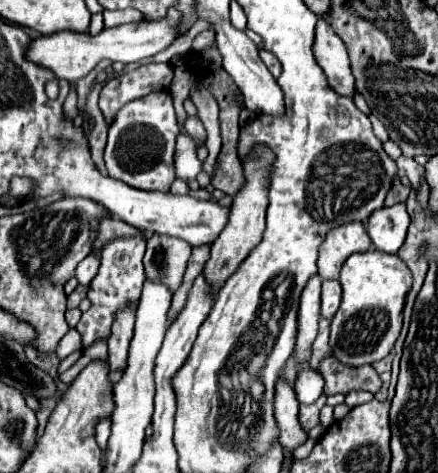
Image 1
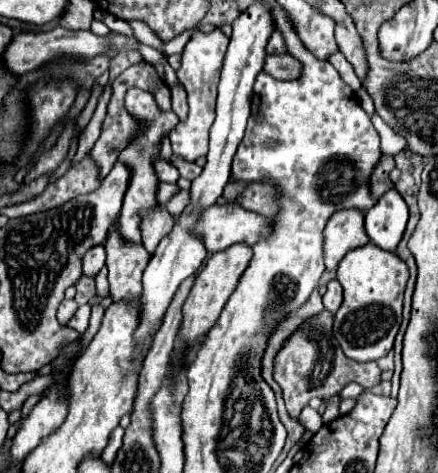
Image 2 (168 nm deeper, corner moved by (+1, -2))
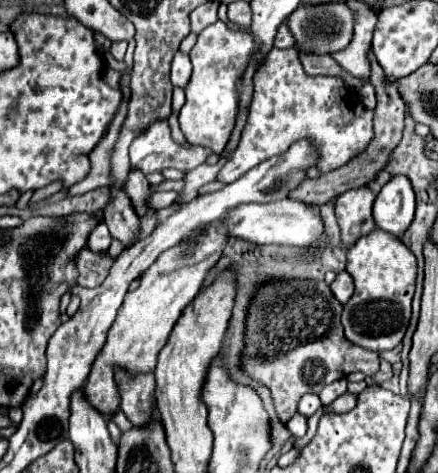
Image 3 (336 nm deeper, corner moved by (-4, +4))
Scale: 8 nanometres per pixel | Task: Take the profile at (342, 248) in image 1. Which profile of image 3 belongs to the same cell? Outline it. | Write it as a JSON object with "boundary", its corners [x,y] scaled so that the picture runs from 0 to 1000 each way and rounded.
{"boundary":[[[849,395],[799,400],[767,421],[767,459],[781,484],[785,518],[817,510],[826,497],[840,497],[858,471],[849,459],[849,429],[858,408]]]}

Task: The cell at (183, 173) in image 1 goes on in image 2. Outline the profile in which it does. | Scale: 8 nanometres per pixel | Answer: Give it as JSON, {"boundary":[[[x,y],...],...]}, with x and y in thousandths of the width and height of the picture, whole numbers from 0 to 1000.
{"boundary":[[[491,57],[482,70],[445,66],[432,91],[422,95],[413,112],[413,142],[404,150],[409,171],[418,175],[427,192],[427,218],[432,218],[432,243],[427,256],[413,256],[390,281],[386,298],[395,311],[395,323],[418,332],[422,340],[445,340],[459,328],[473,328],[473,302],[477,302],[477,268],[491,252],[491,205],[495,205],[495,175],[500,175],[500,150],[509,142],[509,121],[518,108],[523,82],[509,74],[500,57]]]}

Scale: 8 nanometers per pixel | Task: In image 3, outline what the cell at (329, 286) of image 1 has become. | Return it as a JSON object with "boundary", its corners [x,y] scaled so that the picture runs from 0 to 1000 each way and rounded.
{"boundary":[[[790,573],[772,577],[753,607],[758,607],[763,628],[767,628],[781,645],[785,645],[785,641],[795,641],[795,632],[799,632],[799,628],[804,628],[804,619],[808,619],[808,594],[804,594],[799,577],[790,577]]]}

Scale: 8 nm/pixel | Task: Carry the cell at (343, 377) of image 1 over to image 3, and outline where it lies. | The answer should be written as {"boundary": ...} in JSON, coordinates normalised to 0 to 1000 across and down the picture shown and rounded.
{"boundary":[[[616,594],[575,628],[562,670],[548,780],[571,801],[584,801],[616,822],[644,894],[676,873],[676,856],[689,835],[726,835],[740,814],[808,784],[826,784],[836,793],[854,793],[863,784],[863,746],[817,734],[785,712],[776,662],[781,645],[758,624],[744,594]]]}

